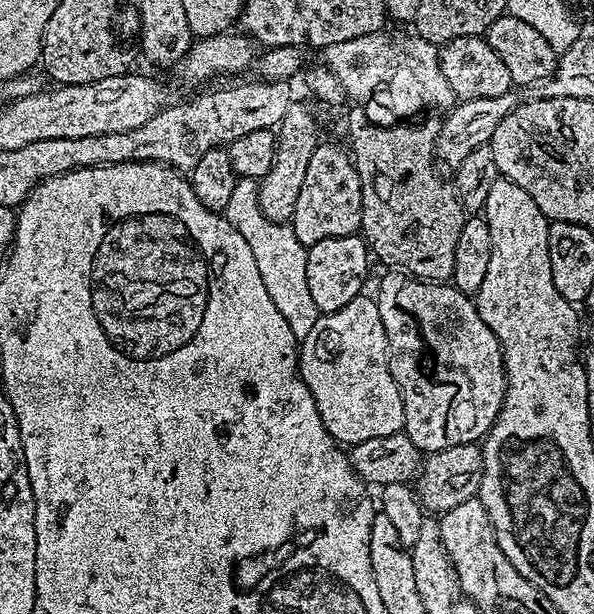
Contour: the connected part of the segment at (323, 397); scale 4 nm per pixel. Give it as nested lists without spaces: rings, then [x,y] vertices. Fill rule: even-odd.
[[[359,296],[344,308],[319,316],[312,332],[301,339],[298,356],[298,373],[302,375],[312,400],[316,400],[316,412],[324,420],[324,428],[339,444],[353,444],[364,440],[376,440],[376,436],[392,436],[402,430],[404,404],[392,380],[390,366],[386,362],[386,333],[384,320],[380,320],[380,308],[373,297]]]

